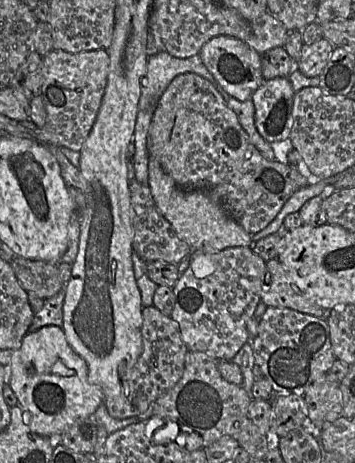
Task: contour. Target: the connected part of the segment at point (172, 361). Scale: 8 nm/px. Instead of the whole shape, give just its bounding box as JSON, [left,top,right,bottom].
[104,305,189,419]

